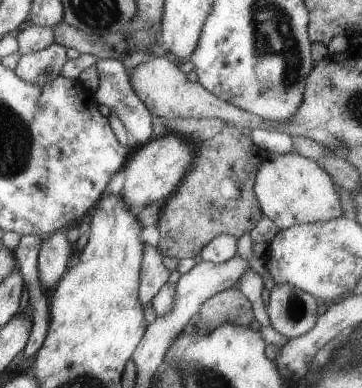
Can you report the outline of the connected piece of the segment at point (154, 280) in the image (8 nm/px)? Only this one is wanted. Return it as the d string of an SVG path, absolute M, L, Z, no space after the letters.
M148 244L144 251L143 263L141 264L140 277L140 301L143 306L154 299L154 296L162 289L162 286L168 281L171 274L164 265L163 255L157 250L157 247L152 247Z

